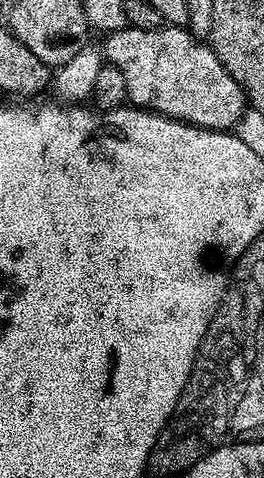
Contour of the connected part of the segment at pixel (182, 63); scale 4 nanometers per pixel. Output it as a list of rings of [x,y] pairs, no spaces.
[[[161,27],[159,29],[119,29],[103,38],[103,60],[122,73],[126,83],[127,100],[135,108],[150,109],[186,125],[213,131],[232,131],[237,128],[246,112],[244,89],[231,77],[218,59],[210,44],[193,36],[184,27]]]

